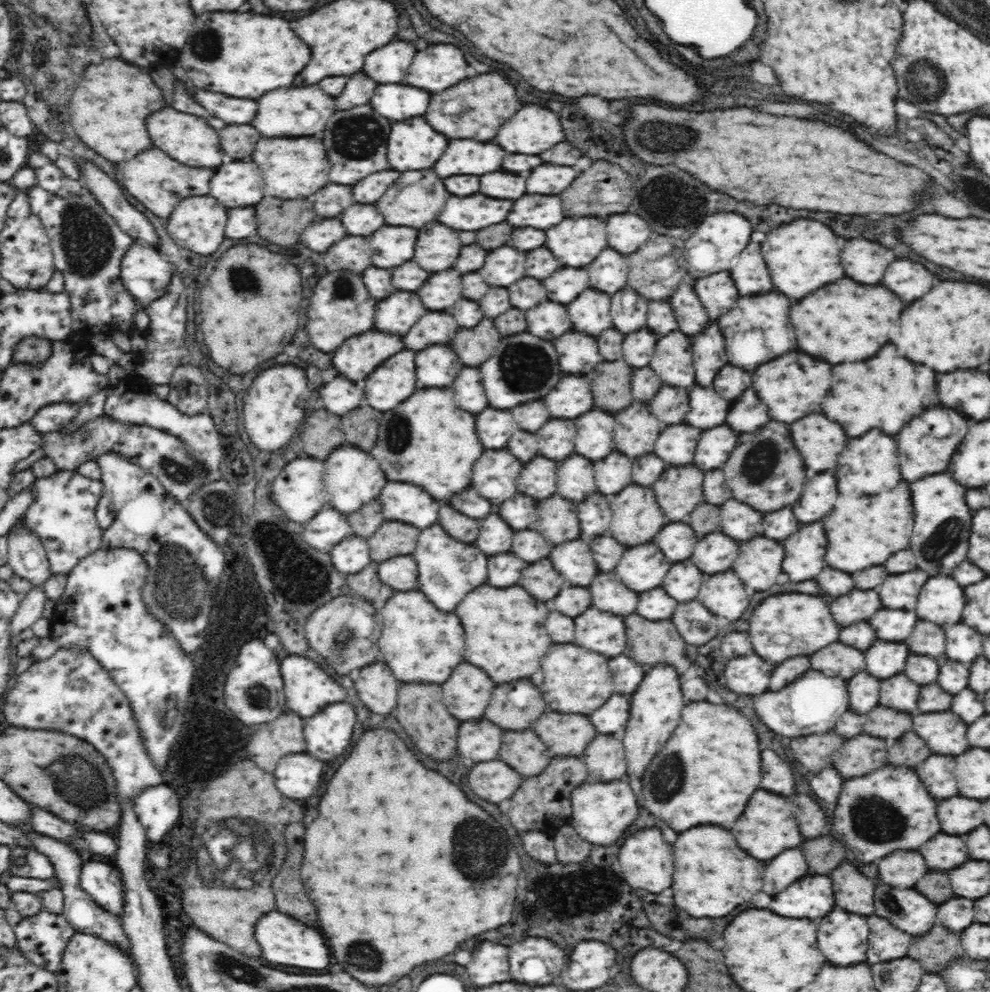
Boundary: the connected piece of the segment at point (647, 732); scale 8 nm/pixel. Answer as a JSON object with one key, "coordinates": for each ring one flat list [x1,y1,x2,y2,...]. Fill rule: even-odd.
{"coordinates":[[658,664,652,668,646,678,642,680,640,688,632,694,632,708,630,708,630,720,625,726,622,737,626,770,630,776,642,778,646,768,650,766,650,760,658,754,658,750,666,744,666,740,672,736,680,722,680,714,684,708,684,698,680,690,680,678,672,666],[626,734,626,738,624,738]]}

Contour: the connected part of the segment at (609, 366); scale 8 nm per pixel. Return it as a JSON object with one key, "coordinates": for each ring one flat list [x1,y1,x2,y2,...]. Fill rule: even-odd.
{"coordinates":[[622,360,598,364,594,372,586,374,586,378,590,378,592,384,594,404,602,410,628,408,632,404,630,376,632,368]]}

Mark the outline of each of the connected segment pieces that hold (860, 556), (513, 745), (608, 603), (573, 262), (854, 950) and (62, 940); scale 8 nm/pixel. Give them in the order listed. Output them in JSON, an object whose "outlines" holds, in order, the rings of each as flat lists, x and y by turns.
{"outlines":[[[898,486,878,496,840,496,834,510,822,518,826,528,828,566,842,572,856,572,882,564,894,552,908,548,912,534,912,502,908,486]],[[532,730,506,732,498,760,512,766,518,774,538,776,550,764,552,752]],[[612,574,598,576,592,584,592,600,598,610,612,612,618,616,628,616,636,610,636,594,630,592,624,584,614,580]],[[592,216,576,220,564,218,558,226,546,232,546,248,554,252,564,266,582,268,608,248,604,222]],[[832,910,818,926,818,946,828,962,852,966,852,962,866,960,868,930,864,916]],[[46,909,34,916,23,917,13,928,17,946,22,954,34,965,56,974,59,970,63,950,74,936,76,930,63,914,50,913]]]}

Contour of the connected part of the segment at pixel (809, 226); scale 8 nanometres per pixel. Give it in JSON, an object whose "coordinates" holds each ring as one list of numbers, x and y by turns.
{"coordinates":[[796,220,784,228,772,230,766,236,766,242,762,242,762,254,772,272,774,290,786,294,788,298,804,298,820,286,844,278,836,234,828,226,814,220]]}

